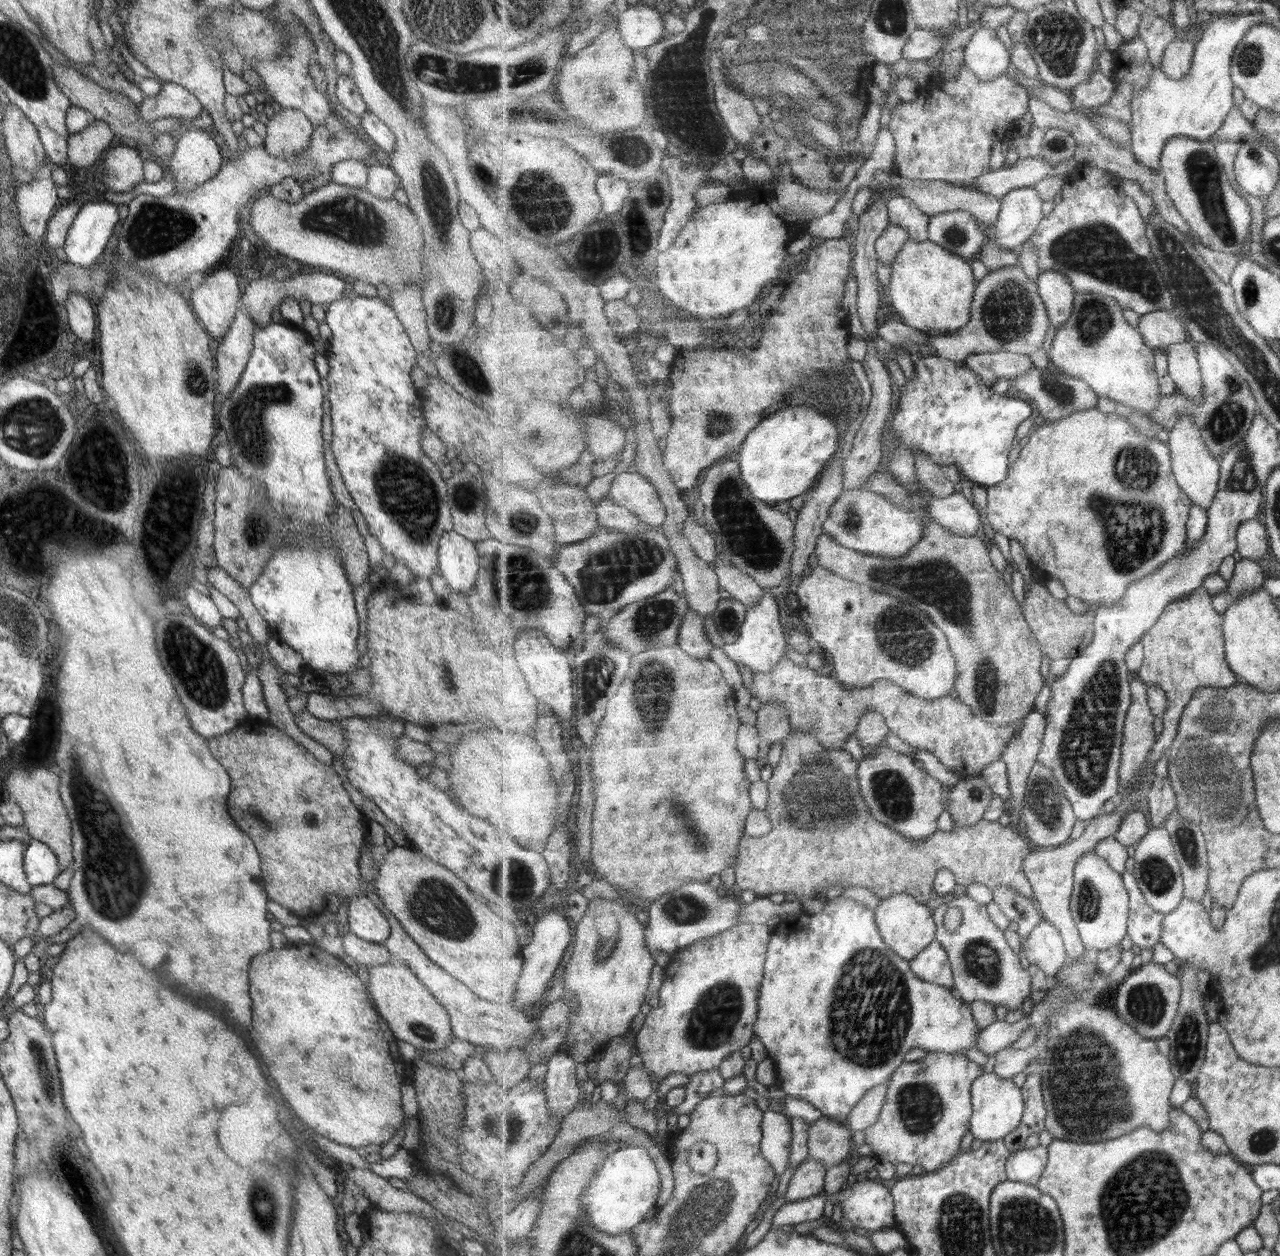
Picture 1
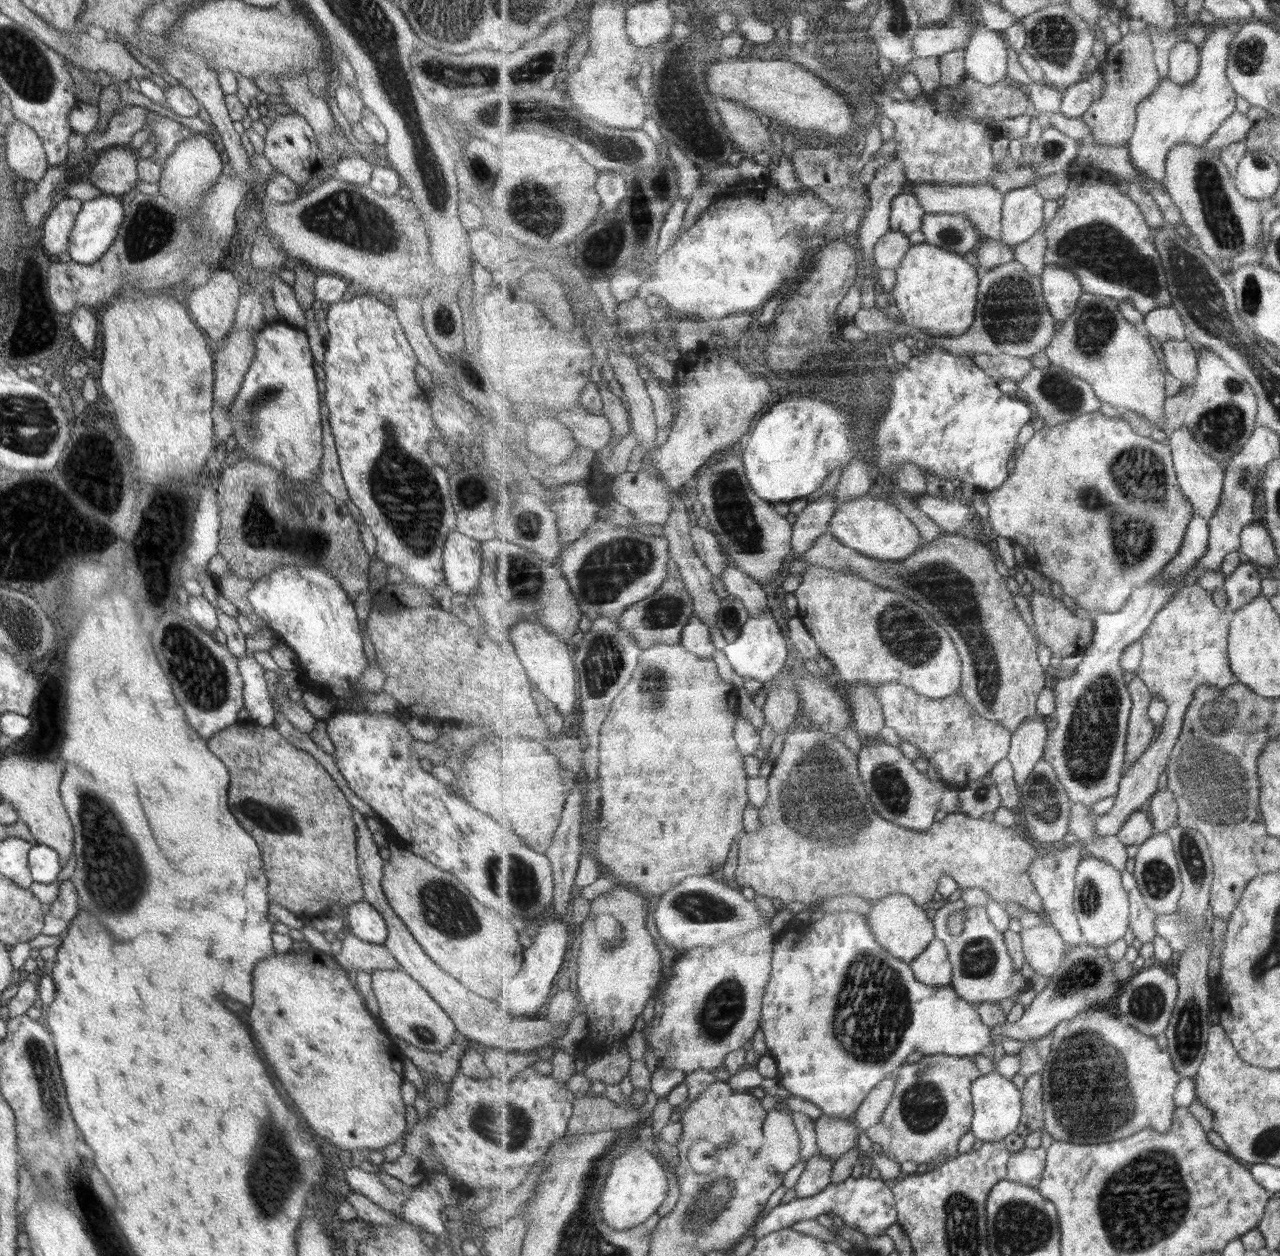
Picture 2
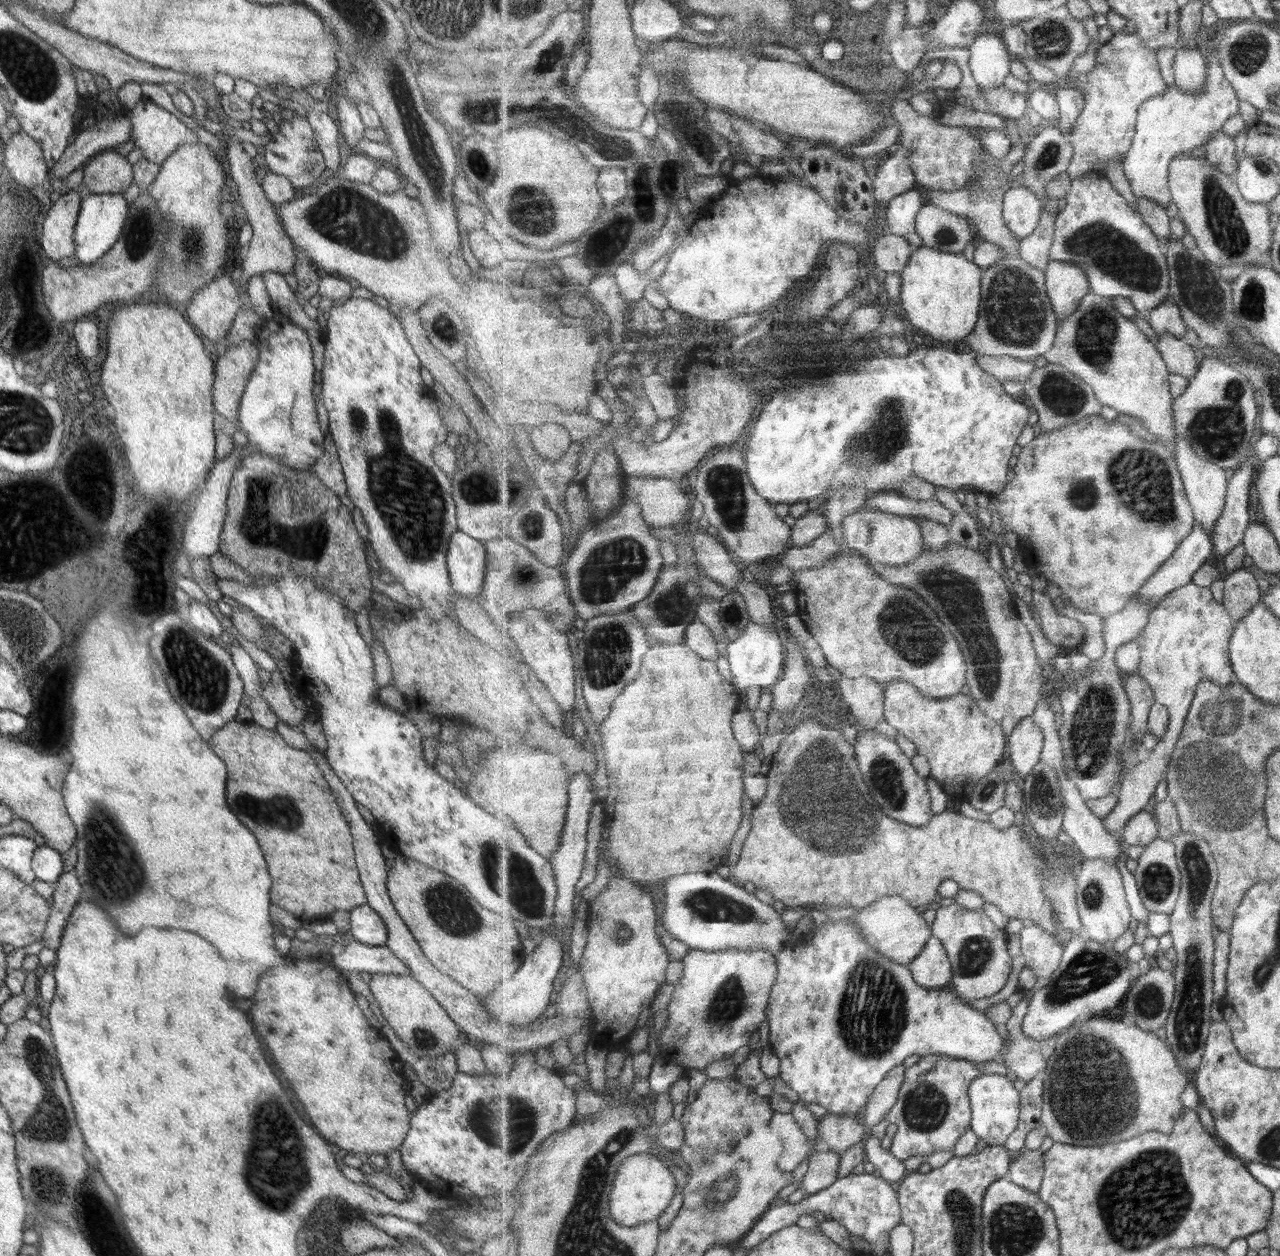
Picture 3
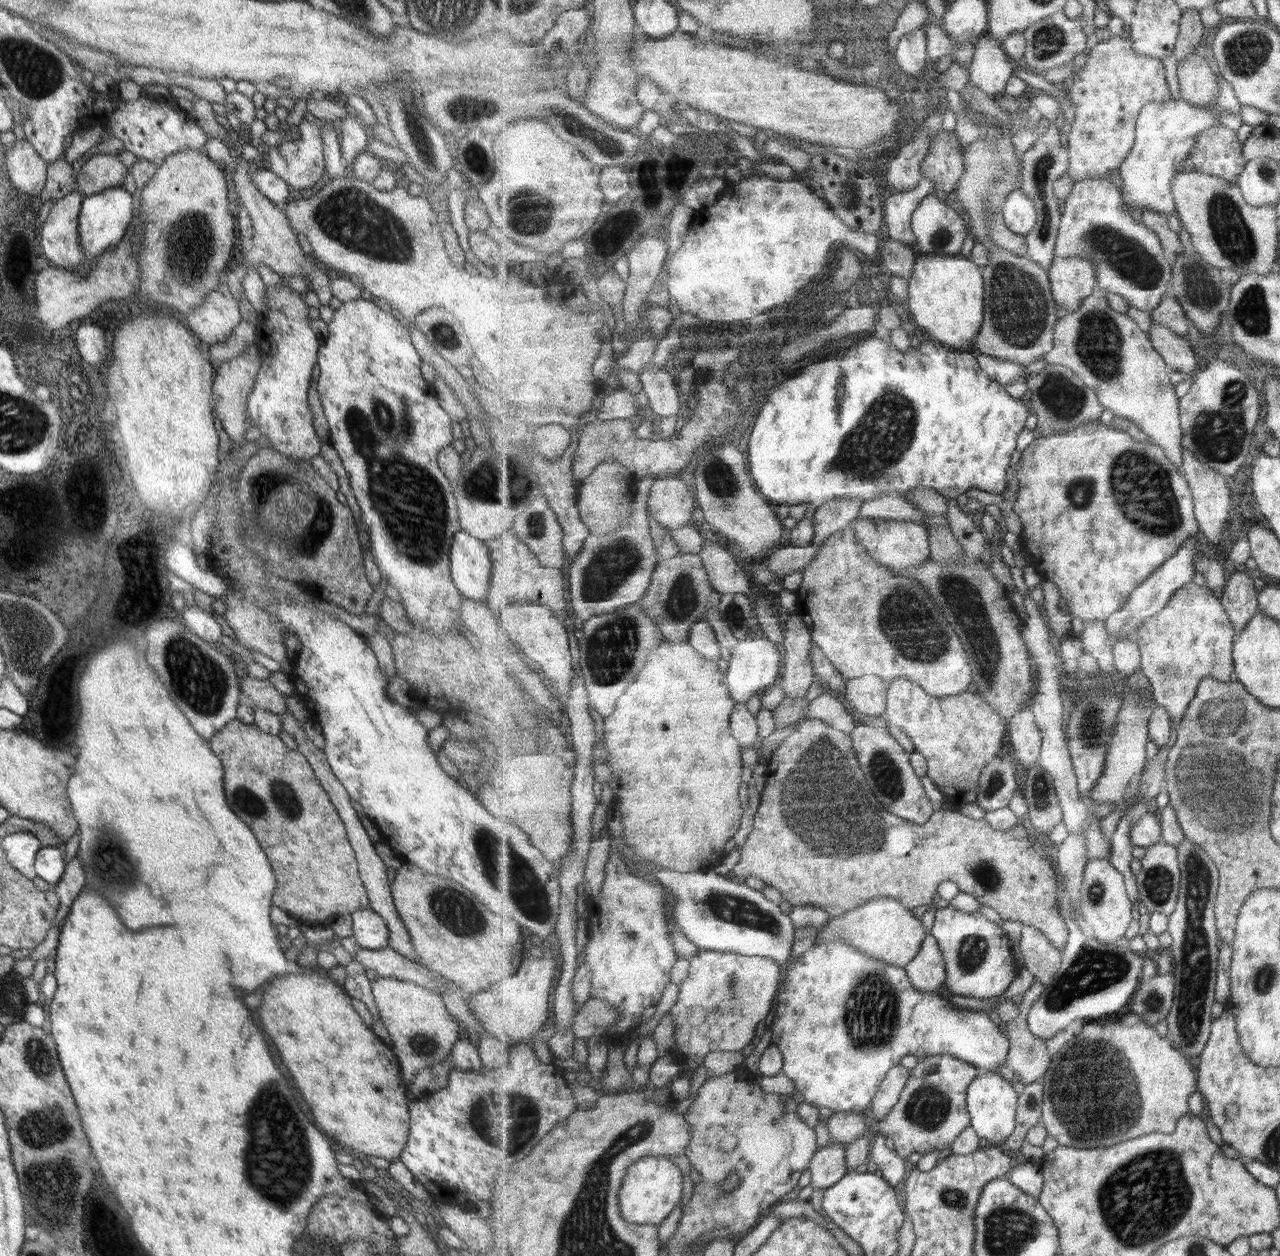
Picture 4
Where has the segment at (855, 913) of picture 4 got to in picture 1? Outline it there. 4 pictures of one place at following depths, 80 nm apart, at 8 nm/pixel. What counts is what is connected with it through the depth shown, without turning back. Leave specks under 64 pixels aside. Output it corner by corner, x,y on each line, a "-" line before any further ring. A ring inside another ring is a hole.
901,893
884,898
874,911
884,941
905,960
913,960
936,939
937,927
931,909
910,894

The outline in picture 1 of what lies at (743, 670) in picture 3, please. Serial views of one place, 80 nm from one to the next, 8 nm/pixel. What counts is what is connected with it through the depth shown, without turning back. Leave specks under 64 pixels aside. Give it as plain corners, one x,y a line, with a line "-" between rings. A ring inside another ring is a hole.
765,589
763,597
759,599
759,604
748,608
739,640
734,644
726,644
722,650
732,661
742,663
751,672
771,672
785,656
785,643
787,643
779,618
781,618
781,612
779,612
777,594
776,592
771,594
769,589

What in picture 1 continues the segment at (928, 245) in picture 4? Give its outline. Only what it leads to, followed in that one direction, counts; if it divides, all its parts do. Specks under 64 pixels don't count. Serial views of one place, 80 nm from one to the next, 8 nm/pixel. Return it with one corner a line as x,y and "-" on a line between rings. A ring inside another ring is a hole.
953,210
929,219
929,241
970,261
985,245
979,220
968,210

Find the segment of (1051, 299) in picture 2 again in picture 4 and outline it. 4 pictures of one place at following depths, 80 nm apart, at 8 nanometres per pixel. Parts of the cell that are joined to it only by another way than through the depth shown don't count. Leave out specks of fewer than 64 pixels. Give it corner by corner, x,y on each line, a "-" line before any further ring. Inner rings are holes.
1056,257
1048,273
1058,306
1061,305
1069,313
1079,310
1083,299
1099,292
1096,264
1089,257

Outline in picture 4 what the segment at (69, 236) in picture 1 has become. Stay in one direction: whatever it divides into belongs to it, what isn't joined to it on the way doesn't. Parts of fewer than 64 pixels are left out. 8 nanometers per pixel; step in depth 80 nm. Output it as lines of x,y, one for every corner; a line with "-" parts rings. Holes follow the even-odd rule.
123,186
105,188
98,193
87,197
83,196
77,220
78,239
84,252
84,269
95,256
101,254
105,248
114,247
125,234
134,209
131,203
131,195
125,191

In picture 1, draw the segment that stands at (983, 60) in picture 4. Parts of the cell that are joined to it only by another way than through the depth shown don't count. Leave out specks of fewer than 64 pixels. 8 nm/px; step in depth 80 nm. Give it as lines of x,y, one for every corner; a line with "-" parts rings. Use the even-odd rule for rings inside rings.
979,26
963,47
965,64
973,69
981,80
995,80
1005,74
1012,58
1007,46
999,40
993,28

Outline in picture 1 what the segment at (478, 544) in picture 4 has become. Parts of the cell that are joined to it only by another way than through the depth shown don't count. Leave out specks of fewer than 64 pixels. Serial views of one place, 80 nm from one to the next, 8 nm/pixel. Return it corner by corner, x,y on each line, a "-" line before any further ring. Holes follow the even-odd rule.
452,530
440,536
437,573
452,593
467,593
477,577
478,554
474,542

